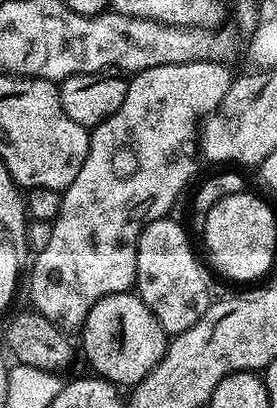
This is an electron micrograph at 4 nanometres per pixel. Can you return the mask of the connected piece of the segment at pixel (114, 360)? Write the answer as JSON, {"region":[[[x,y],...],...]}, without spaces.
{"region":[[[136,292],[111,294],[86,316],[82,327],[84,333],[84,354],[91,368],[99,377],[115,383],[120,388],[135,387],[163,360],[168,352],[169,335]]]}

